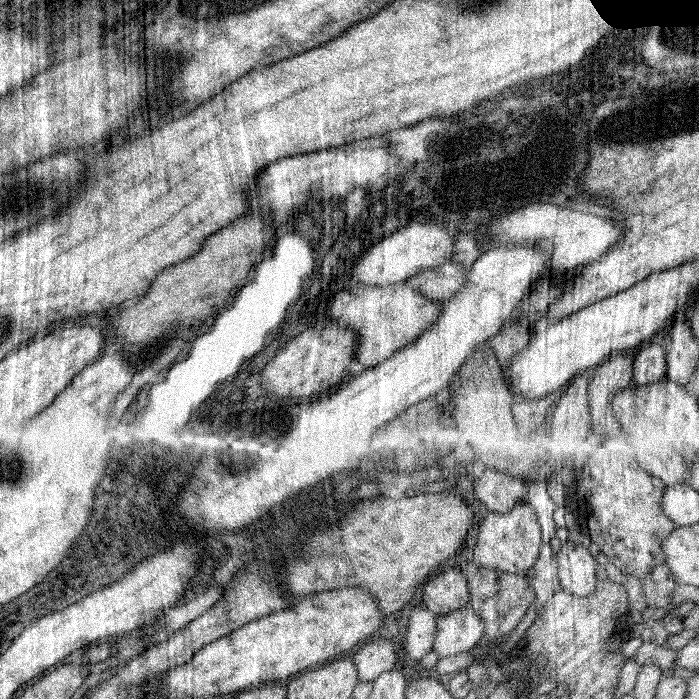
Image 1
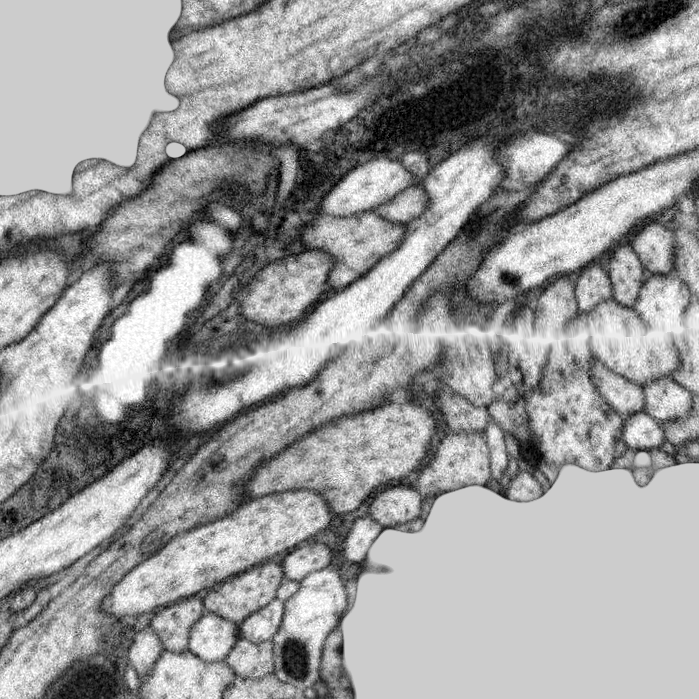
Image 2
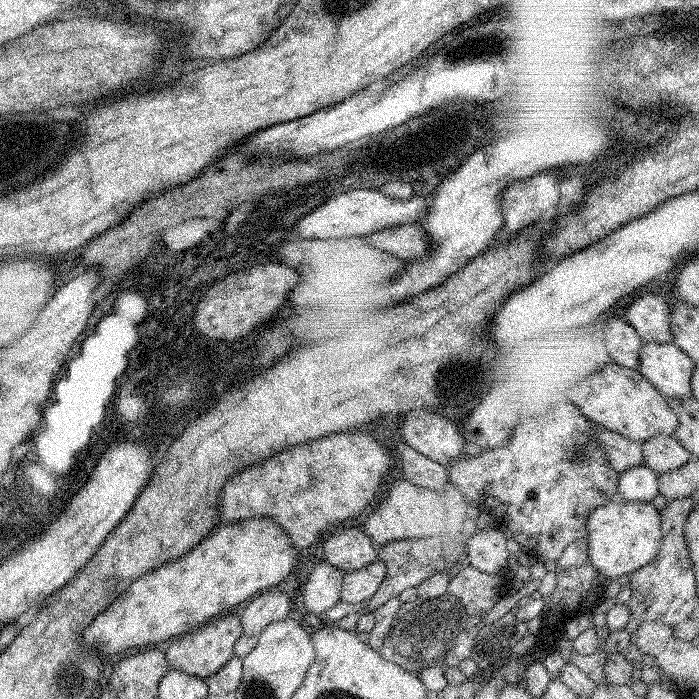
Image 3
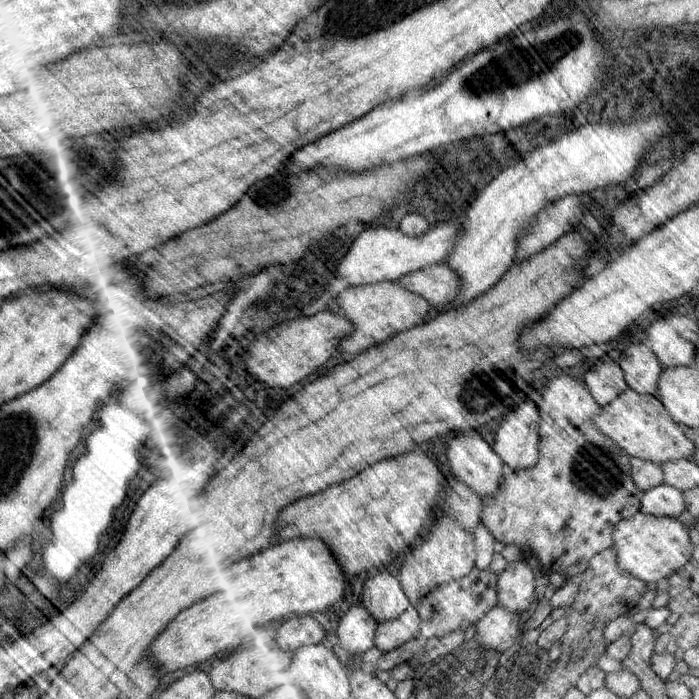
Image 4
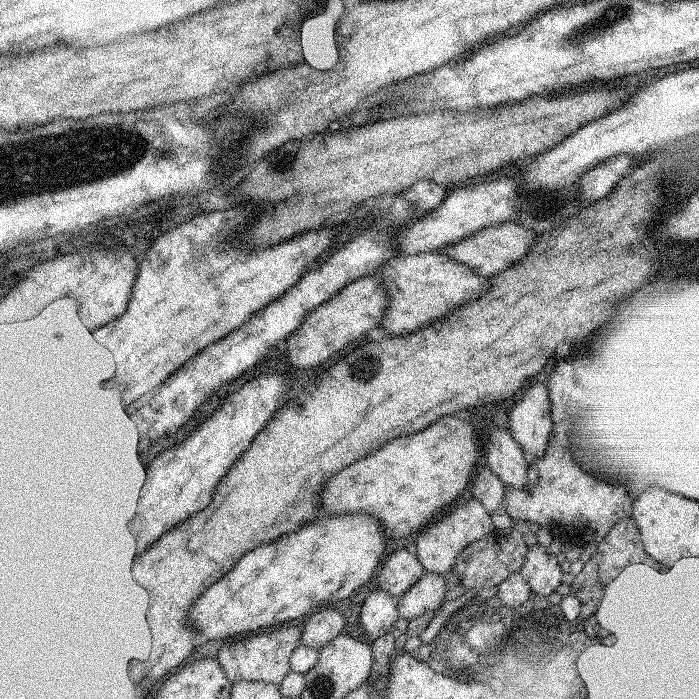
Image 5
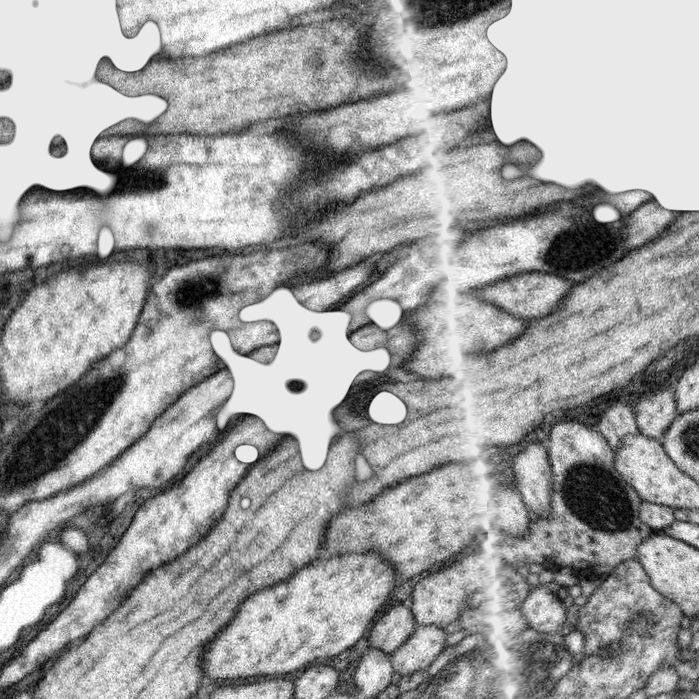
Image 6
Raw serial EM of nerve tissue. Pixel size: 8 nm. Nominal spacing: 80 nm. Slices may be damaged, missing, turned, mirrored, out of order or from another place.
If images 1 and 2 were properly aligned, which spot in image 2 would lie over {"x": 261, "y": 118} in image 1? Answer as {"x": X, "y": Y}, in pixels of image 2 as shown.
{"x": 205, "y": 72}

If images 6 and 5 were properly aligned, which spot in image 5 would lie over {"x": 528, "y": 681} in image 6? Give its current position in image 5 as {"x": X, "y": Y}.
{"x": 531, "y": 649}

